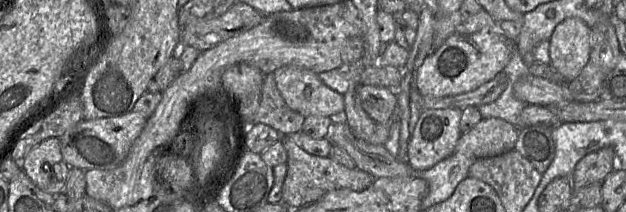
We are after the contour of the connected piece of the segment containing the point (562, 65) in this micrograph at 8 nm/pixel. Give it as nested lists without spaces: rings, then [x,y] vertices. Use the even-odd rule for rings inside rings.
[[[579,18],[559,23],[549,39],[551,66],[565,82],[574,80],[585,67],[590,55],[591,28]]]

